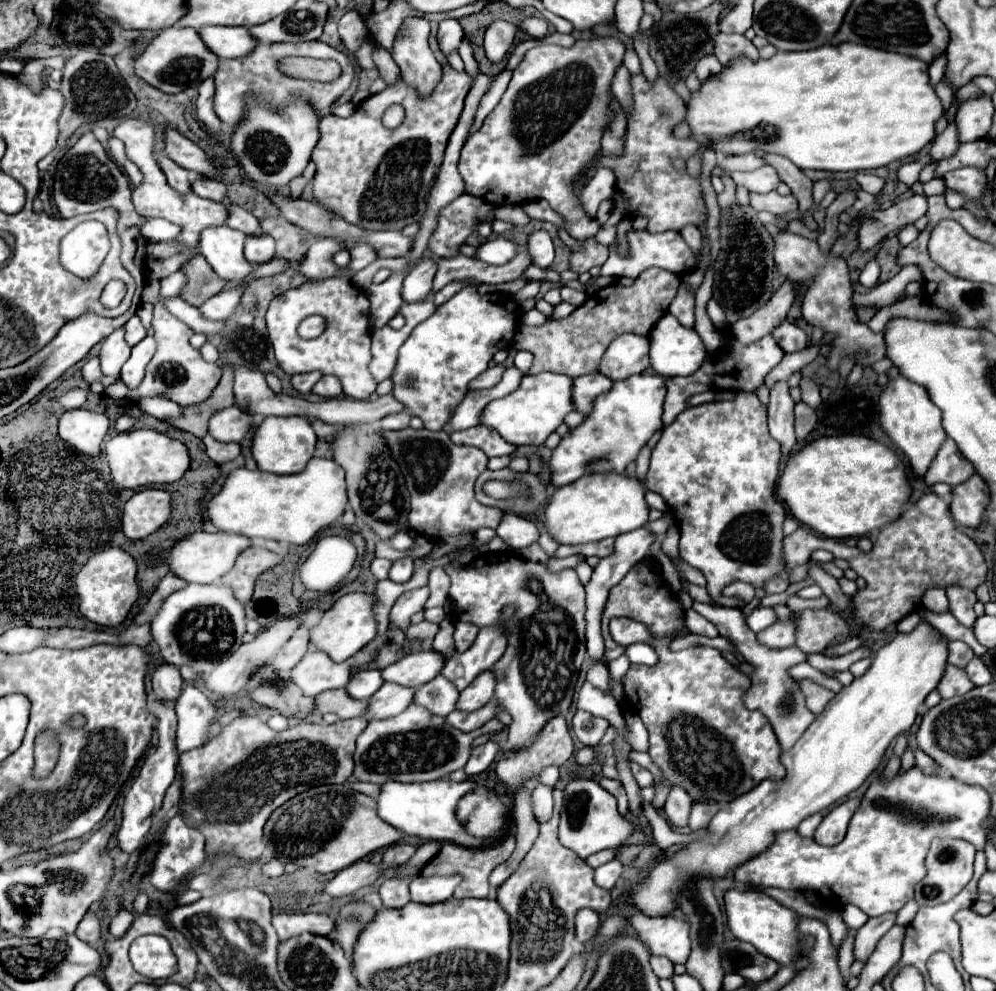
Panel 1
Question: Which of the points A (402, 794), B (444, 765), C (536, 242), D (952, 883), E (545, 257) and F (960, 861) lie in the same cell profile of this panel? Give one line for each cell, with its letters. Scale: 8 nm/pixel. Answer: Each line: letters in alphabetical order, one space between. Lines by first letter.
A
B
C E
D F

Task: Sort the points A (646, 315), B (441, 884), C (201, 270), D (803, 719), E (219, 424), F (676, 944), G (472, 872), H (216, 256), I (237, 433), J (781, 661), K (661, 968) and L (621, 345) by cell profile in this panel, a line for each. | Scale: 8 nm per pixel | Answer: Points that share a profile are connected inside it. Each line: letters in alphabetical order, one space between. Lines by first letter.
A
B
C
D J
E I
F
G
H
K
L

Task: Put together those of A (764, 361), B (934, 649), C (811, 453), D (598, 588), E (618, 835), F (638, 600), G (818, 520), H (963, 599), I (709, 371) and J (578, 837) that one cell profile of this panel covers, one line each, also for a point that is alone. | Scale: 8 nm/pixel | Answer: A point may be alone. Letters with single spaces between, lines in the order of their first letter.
A I
B
C G
D
E J
F
H

